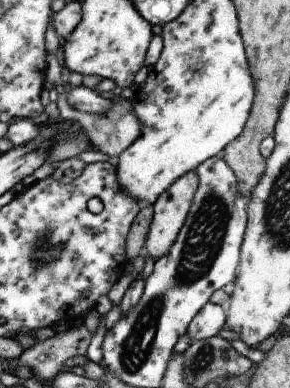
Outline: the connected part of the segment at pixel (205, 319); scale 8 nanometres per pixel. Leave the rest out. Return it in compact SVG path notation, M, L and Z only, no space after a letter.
M207 303L193 317L187 329L187 338L193 342L211 337L217 337L222 329L226 328L226 309L225 306Z

